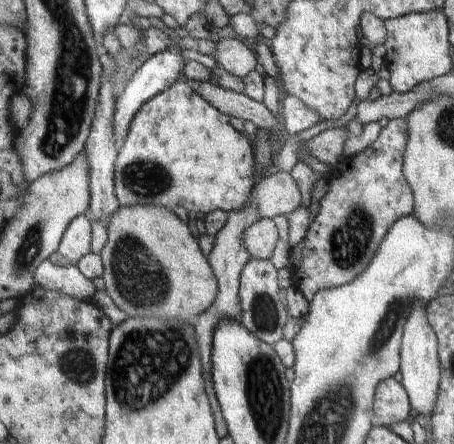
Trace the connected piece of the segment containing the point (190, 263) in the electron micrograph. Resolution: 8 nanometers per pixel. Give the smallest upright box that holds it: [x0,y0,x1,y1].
[100,205,219,321]

